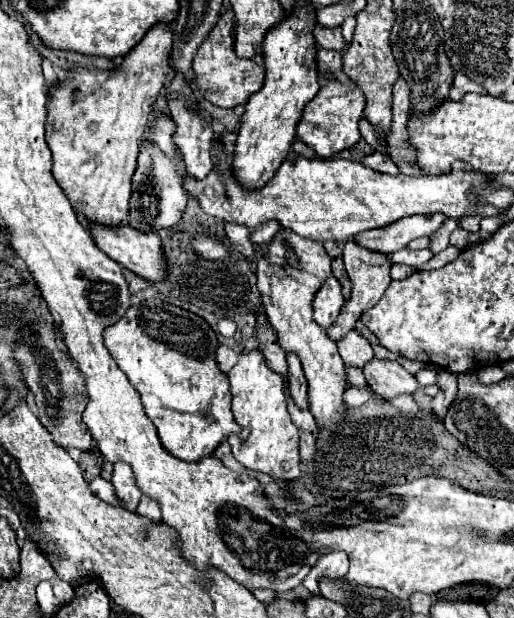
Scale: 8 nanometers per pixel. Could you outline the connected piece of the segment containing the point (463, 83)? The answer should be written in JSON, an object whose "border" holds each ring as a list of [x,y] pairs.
{"border":[[[458,72],[456,76],[454,76],[454,82],[452,82],[452,100],[460,100],[466,92],[480,92],[480,94],[484,94],[486,90],[480,86],[480,84],[476,84],[476,82],[472,82],[468,76],[464,76],[462,72]]]}

